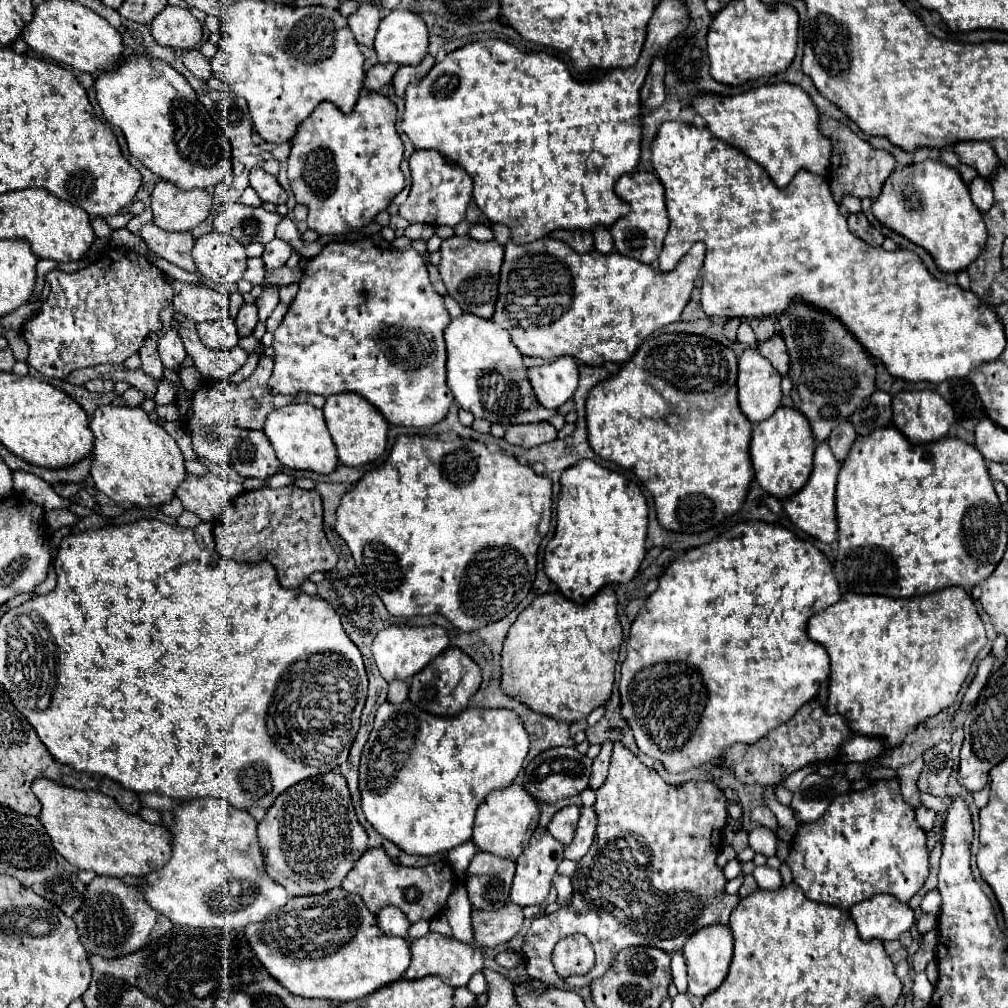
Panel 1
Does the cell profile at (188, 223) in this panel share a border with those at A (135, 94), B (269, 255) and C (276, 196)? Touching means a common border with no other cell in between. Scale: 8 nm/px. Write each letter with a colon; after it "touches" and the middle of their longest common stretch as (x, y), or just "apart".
A: touches (183, 189)
B: apart
C: apart

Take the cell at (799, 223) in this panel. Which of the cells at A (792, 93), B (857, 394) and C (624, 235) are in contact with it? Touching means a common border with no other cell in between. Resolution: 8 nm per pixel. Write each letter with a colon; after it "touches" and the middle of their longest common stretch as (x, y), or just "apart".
A: touches (760, 165)
B: touches (832, 317)
C: touches (666, 209)

